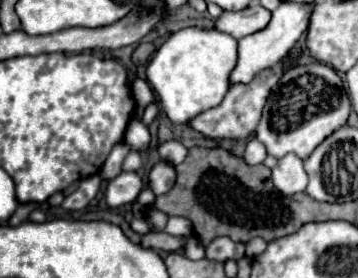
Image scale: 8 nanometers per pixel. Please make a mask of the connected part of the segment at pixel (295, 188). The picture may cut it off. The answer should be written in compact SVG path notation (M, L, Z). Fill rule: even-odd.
M287 153L275 165L271 179L273 179L273 185L283 195L295 195L295 193L305 191L307 173L303 169L303 159L299 159L295 153Z

